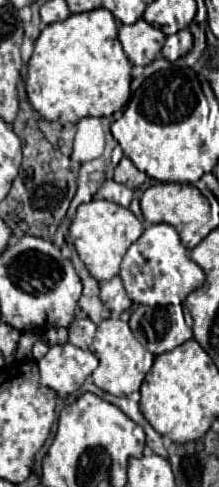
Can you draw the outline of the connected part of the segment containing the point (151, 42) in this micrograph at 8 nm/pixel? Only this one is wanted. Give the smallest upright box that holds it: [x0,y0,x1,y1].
[117,18,165,66]

